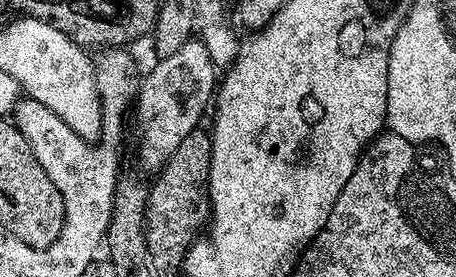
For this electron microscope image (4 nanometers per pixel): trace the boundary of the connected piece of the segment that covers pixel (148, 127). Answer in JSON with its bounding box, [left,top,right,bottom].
[134,38,218,172]

